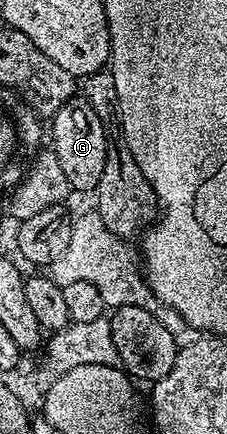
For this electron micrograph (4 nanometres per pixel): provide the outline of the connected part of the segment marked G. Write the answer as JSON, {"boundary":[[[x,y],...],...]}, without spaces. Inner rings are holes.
{"boundary":[[[72,98],[50,117],[51,141],[49,147],[61,164],[68,185],[79,192],[94,193],[97,182],[101,182],[101,170],[105,170],[105,158],[109,147],[107,131],[103,129],[101,118],[97,118],[97,110],[89,106],[82,98]]]}

